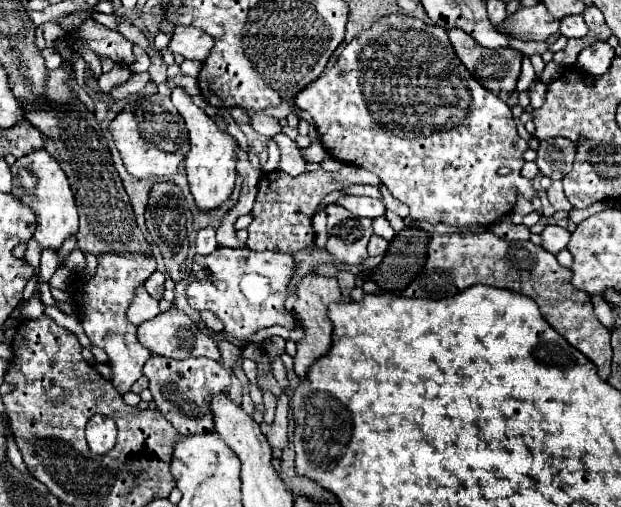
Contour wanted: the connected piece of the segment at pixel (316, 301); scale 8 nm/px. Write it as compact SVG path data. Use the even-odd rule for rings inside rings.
M308 275L304 277L298 287L296 287L298 299L294 303L294 311L298 315L298 321L302 323L304 329L304 339L298 341L298 351L294 357L294 371L300 379L304 379L310 371L310 367L324 357L330 347L332 347L332 321L328 319L328 305L334 301L340 301L340 287L334 277L324 277L324 275Z

